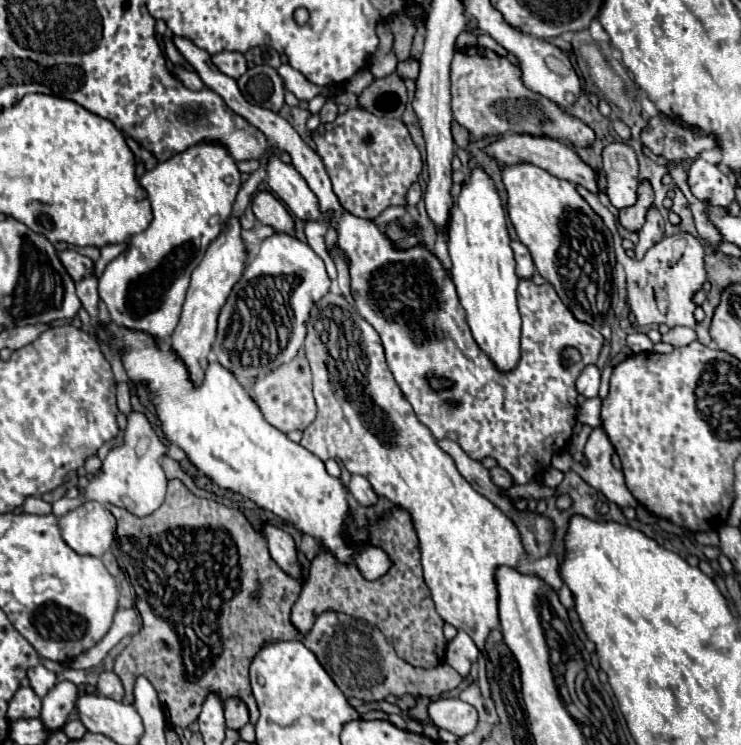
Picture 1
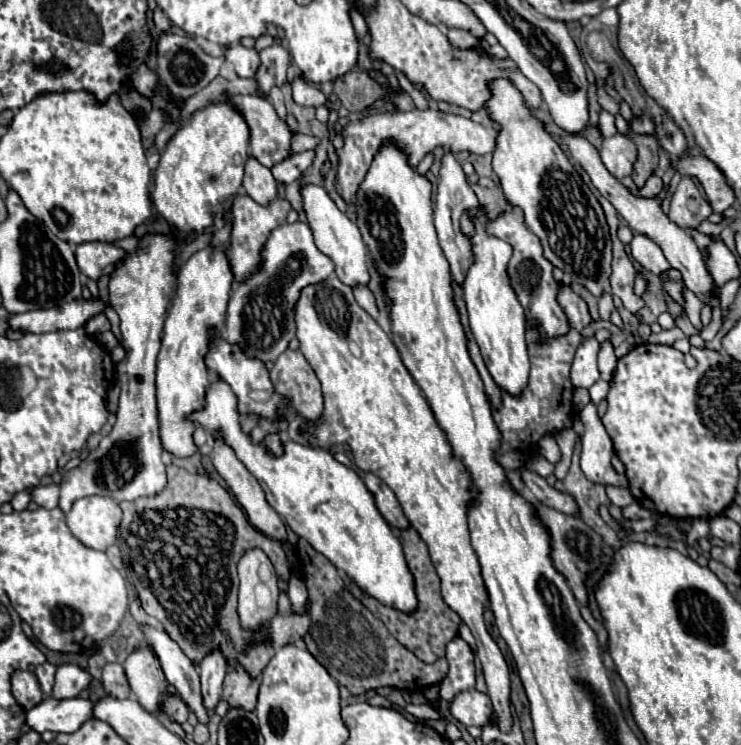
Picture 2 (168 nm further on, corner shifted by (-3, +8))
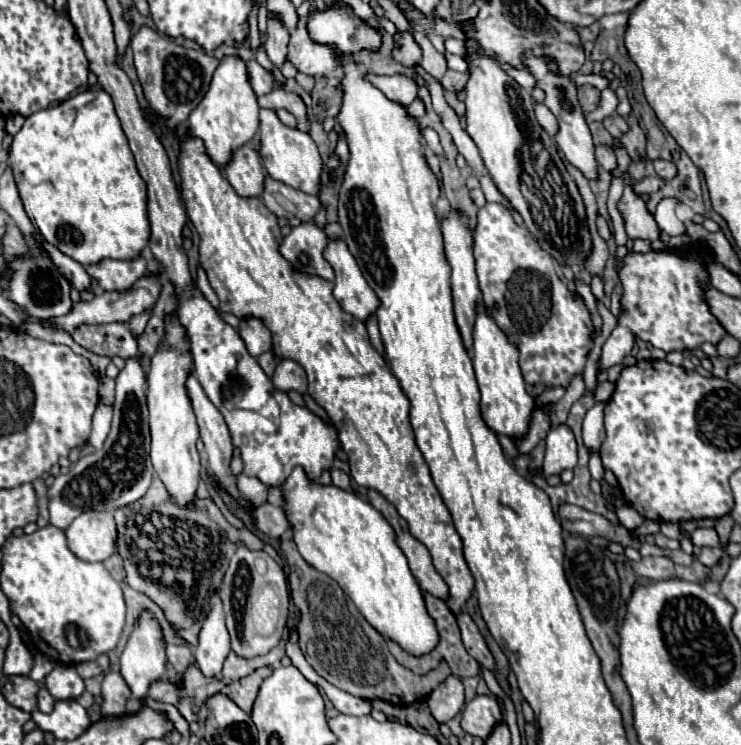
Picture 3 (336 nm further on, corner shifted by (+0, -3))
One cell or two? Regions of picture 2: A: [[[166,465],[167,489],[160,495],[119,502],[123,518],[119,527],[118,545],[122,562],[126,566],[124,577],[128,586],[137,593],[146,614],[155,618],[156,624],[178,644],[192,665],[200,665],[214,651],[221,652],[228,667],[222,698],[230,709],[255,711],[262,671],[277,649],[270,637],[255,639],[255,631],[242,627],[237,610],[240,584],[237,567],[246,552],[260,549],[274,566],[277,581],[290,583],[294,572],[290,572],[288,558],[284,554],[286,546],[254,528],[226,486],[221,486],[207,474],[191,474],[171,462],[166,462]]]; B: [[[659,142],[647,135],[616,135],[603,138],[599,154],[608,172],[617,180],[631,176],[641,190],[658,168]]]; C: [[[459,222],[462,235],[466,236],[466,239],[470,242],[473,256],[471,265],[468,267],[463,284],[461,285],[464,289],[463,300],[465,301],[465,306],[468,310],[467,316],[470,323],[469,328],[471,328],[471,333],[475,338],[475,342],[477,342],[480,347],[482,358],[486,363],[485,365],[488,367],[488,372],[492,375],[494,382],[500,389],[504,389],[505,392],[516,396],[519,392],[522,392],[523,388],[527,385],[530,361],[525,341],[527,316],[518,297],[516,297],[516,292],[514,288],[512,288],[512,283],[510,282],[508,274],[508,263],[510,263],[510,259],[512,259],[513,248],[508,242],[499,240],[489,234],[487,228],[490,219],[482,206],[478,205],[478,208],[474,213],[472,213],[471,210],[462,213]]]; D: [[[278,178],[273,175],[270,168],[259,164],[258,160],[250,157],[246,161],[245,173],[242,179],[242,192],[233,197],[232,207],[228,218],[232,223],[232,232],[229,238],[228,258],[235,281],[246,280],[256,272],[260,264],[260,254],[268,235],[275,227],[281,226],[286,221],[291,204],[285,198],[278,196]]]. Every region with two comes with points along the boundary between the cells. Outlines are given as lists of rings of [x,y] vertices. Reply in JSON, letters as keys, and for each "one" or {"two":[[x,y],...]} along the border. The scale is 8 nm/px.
{"A":{"two":[[228,669],[242,668],[259,682]]},"B":{"two":[[634,136],[637,158],[631,175]]},"C":"one","D":{"two":[[243,193],[249,195],[262,205],[268,205],[278,196]]}}

